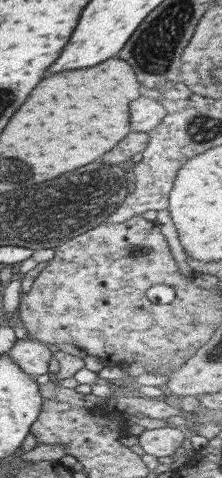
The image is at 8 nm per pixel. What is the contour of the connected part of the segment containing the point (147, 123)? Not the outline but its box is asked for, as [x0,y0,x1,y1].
[130,97,166,133]

